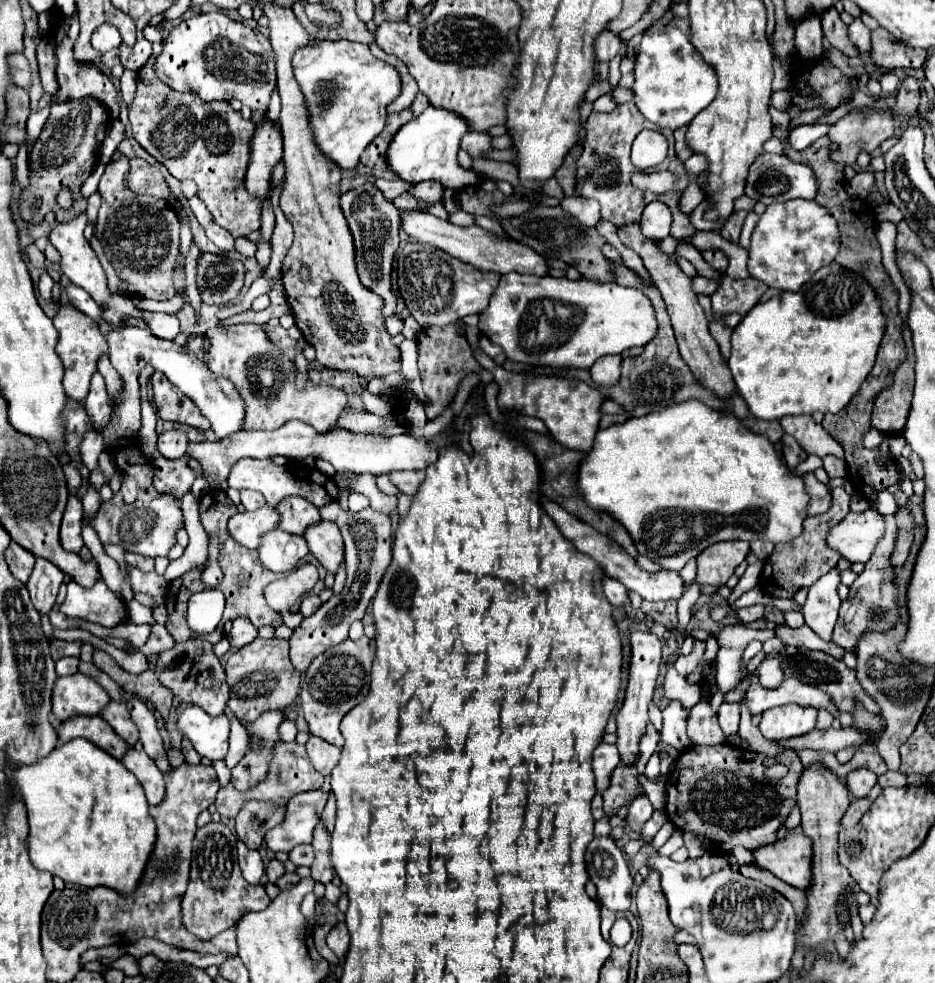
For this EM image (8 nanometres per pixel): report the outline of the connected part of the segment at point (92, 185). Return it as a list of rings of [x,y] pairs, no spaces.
[[[99,161],[99,167],[93,171],[93,175],[89,175],[89,179],[83,183],[83,187],[81,187],[81,197],[83,199],[87,199],[91,193],[95,193],[97,191],[97,183],[99,183],[99,179],[101,179],[101,175],[103,175],[103,169],[105,169],[105,165]]]

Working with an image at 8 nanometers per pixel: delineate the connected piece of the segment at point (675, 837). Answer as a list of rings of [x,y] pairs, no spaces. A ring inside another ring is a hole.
[[[675,831],[675,833],[667,839],[667,843],[659,849],[659,853],[661,853],[661,855],[671,855],[671,853],[677,851],[681,845],[683,845],[683,833],[681,833],[681,831]]]

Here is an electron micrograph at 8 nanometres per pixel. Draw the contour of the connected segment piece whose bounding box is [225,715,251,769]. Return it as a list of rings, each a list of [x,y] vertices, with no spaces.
[[[231,715],[229,719],[231,719],[231,733],[229,733],[229,751],[227,751],[225,763],[229,769],[233,769],[243,759],[243,755],[249,751],[251,735],[247,729],[243,729],[241,721],[235,715]]]

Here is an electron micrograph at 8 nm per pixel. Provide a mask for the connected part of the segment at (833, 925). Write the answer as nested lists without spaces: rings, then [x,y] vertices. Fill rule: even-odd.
[[[813,763],[813,765],[805,767],[805,771],[799,777],[799,783],[797,783],[797,803],[801,807],[801,827],[803,827],[803,833],[807,837],[811,837],[811,841],[813,841],[813,861],[811,861],[811,873],[813,875],[811,875],[811,885],[805,889],[807,911],[803,915],[803,925],[801,925],[799,933],[797,933],[797,941],[801,943],[803,951],[813,951],[813,949],[817,949],[819,941],[833,939],[839,931],[845,931],[845,925],[849,925],[851,915],[855,915],[857,909],[859,909],[855,893],[859,893],[861,889],[851,879],[849,871],[845,867],[841,867],[839,861],[837,861],[837,831],[839,831],[841,817],[845,815],[847,807],[851,805],[849,791],[845,789],[845,785],[839,781],[839,777],[829,767],[825,767],[823,763]]]

